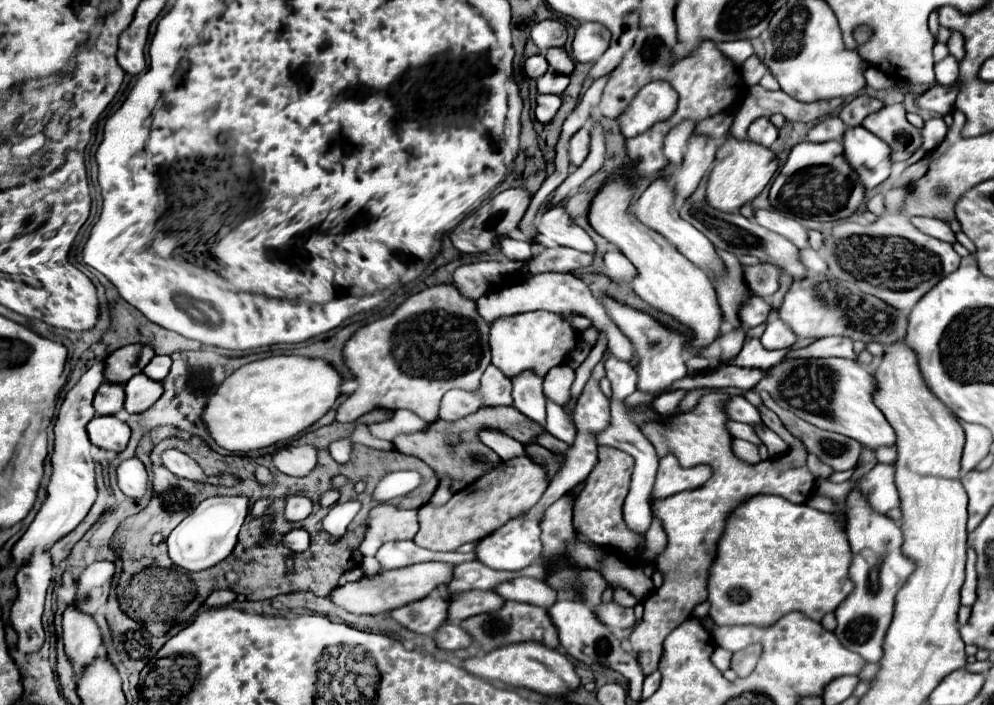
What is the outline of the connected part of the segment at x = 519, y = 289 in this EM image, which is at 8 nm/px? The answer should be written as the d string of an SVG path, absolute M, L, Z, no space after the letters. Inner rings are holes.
M560 272L536 274L536 276L530 276L526 280L518 280L514 284L500 286L498 290L492 290L492 292L484 294L480 300L476 300L476 312L484 320L494 320L498 316L512 316L512 314L530 312L530 310L548 310L548 312L554 312L554 314L560 314L560 316L564 316L564 314L584 316L584 318L592 320L592 326L598 332L606 334L608 348L610 348L610 352L616 358L620 358L624 362L628 362L632 358L632 344L630 344L630 340L616 328L616 324L612 324L612 320L606 314L604 306L590 292L590 288L584 284L584 280L576 278L574 274L560 274Z

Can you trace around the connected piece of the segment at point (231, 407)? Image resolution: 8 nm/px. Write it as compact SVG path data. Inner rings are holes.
M268 356L234 370L208 398L202 422L212 440L234 454L268 448L310 428L340 396L340 376L324 360Z

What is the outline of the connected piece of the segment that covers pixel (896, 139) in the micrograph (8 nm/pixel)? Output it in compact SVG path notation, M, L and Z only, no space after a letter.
M904 104L886 106L880 112L870 114L862 126L882 138L892 148L892 160L900 162L912 156L922 146L920 130L906 120Z

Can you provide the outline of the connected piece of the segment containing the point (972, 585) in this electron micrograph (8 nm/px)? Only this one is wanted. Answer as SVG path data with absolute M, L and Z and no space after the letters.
M968 548L968 560L966 560L966 578L960 592L960 604L972 606L976 600L976 552L974 548Z

